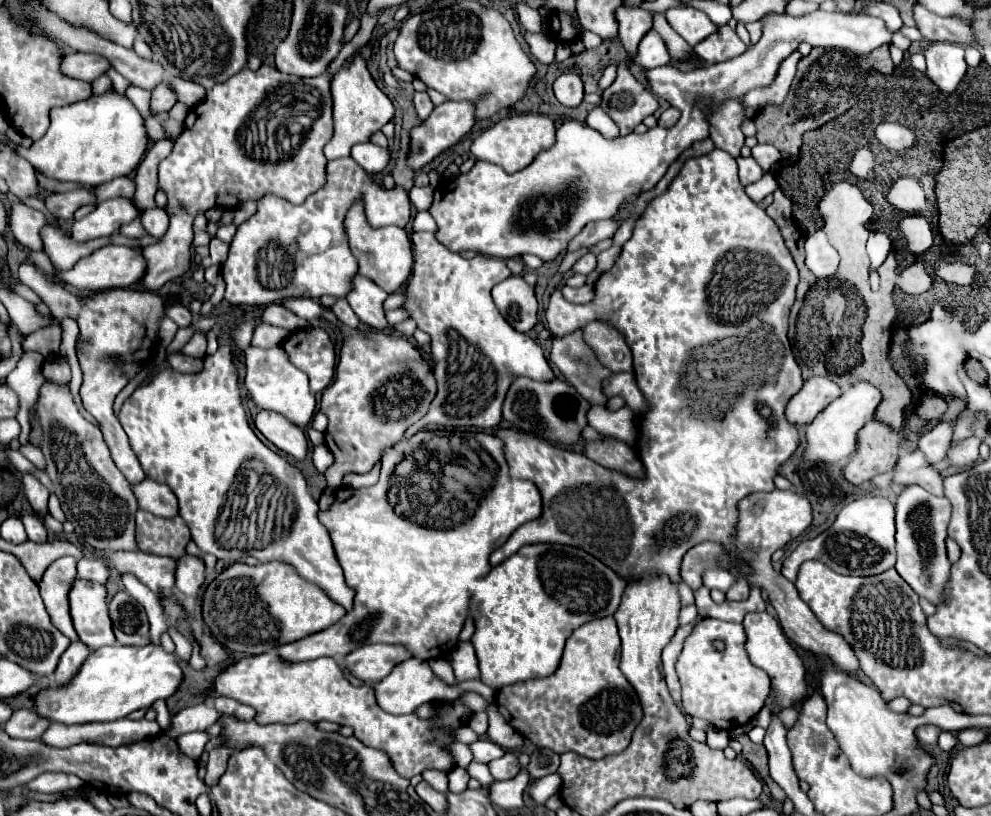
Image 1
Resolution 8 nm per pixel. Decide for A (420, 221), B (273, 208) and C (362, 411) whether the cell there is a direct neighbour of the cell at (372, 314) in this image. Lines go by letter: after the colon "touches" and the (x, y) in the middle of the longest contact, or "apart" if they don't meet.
A: apart
B: touches (351, 285)
C: touches (380, 330)

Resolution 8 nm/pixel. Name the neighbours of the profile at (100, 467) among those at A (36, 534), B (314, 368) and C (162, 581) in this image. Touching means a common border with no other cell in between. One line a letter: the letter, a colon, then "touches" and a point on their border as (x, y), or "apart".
A: apart
B: apart
C: touches (122, 550)

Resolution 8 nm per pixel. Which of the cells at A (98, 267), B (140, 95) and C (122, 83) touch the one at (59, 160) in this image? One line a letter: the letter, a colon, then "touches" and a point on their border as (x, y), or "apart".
A: apart
B: touches (134, 104)
C: touches (118, 91)

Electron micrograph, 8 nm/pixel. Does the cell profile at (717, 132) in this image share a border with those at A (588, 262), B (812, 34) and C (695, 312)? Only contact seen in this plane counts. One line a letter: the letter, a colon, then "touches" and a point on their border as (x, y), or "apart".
A: apart
B: touches (719, 101)
C: touches (726, 151)

